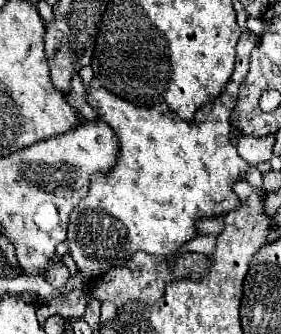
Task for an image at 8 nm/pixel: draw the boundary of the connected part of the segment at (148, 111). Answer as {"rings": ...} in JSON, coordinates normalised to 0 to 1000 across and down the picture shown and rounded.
{"rings":[[[907,99],[858,105],[836,213],[808,260],[786,290],[708,320],[687,362],[651,362],[609,338],[594,308],[495,320],[367,260],[310,260],[310,308],[345,332],[345,356],[409,392],[423,458],[388,518],[324,524],[310,590],[288,596],[246,650],[246,763],[302,829],[359,829],[488,751],[573,769],[609,763],[694,710],[701,656],[779,650],[851,620],[851,590],[822,578],[822,548],[858,536],[886,494],[815,422],[815,344],[836,320],[851,254],[879,225],[886,165],[915,117]]]}

